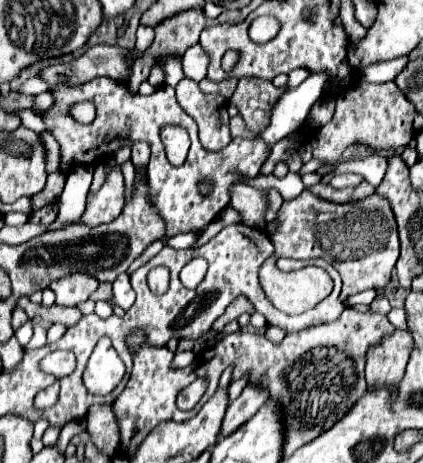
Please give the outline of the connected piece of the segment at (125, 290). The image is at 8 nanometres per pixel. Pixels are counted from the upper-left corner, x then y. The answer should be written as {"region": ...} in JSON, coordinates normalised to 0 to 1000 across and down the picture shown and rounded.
{"region":[[[286,592],[272,609],[267,609],[267,644],[258,648],[258,657],[267,661],[281,661],[291,670],[305,670],[319,652],[319,631],[305,613],[305,596],[300,592]]]}

